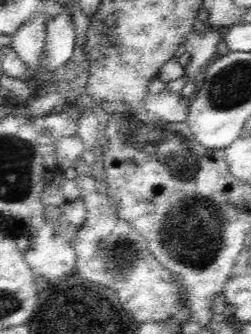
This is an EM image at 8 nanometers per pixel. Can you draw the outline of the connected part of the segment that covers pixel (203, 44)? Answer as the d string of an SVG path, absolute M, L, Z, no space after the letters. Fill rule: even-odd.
M205 28L203 32L197 32L191 30L187 32L187 38L183 40L186 52L189 53L190 63L186 66L184 76L187 76L188 80L195 80L203 68L207 66L206 62L209 62L215 53L217 53L217 44L223 39L224 30L218 30L216 28Z

